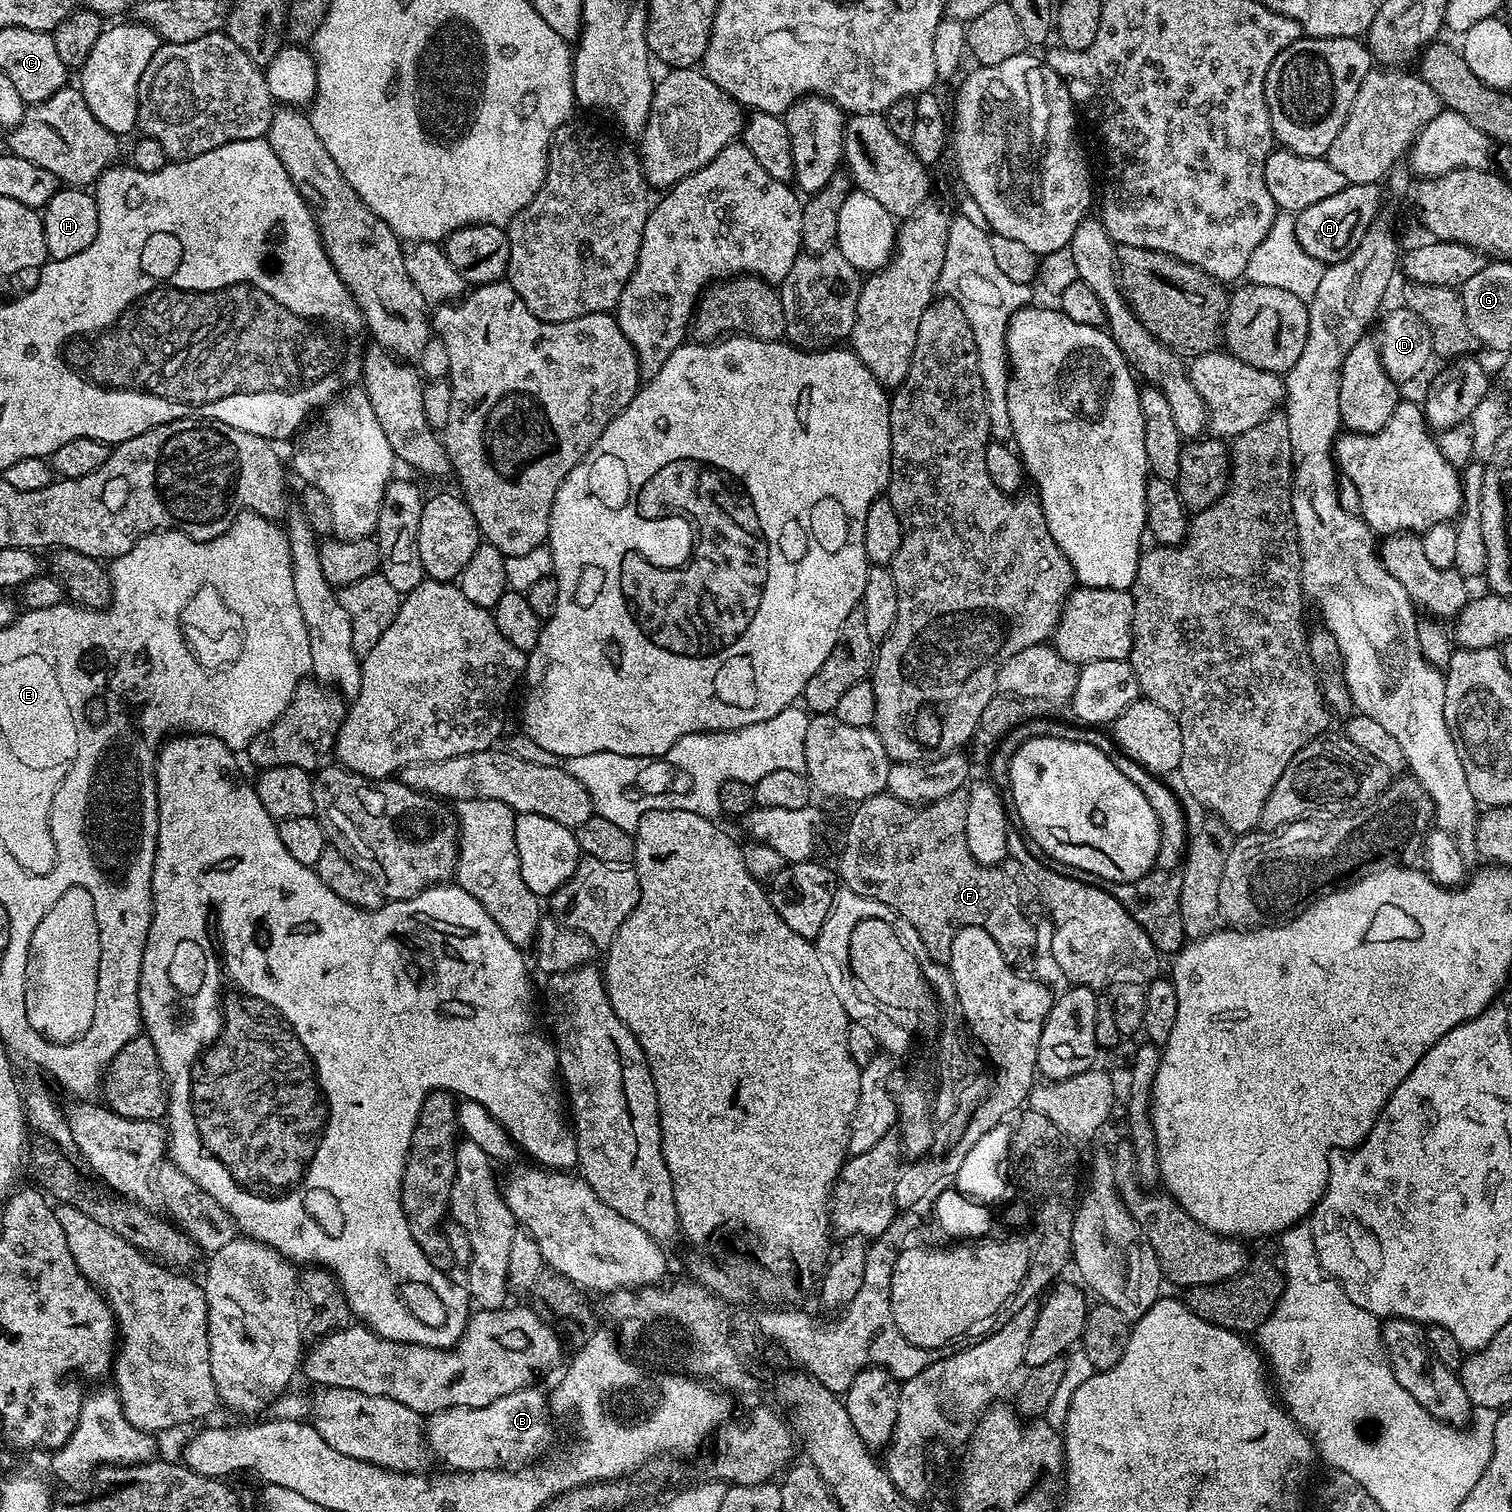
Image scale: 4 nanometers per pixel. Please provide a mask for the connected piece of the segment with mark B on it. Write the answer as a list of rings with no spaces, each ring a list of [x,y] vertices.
[[[536,1386],[514,1390],[490,1406],[447,1408],[426,1420],[426,1439],[433,1457],[452,1470],[477,1472],[490,1468],[515,1470],[539,1461],[552,1444],[550,1404]]]

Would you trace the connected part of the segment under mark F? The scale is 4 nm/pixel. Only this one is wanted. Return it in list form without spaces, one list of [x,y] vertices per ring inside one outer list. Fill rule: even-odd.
[[[961,790],[951,792],[942,798],[932,801],[931,804],[925,804],[916,807],[906,802],[902,802],[897,796],[889,796],[887,791],[879,792],[876,796],[871,796],[865,800],[859,801],[855,805],[856,808],[852,812],[852,817],[848,820],[848,829],[844,832],[844,849],[840,852],[840,872],[838,868],[838,876],[842,879],[843,887],[848,888],[854,894],[870,898],[874,902],[882,902],[886,906],[890,906],[902,918],[906,918],[906,922],[910,922],[910,926],[914,926],[914,930],[918,930],[918,938],[922,945],[925,946],[930,958],[939,964],[947,965],[950,958],[950,942],[954,942],[954,934],[958,934],[958,930],[962,930],[966,926],[978,926],[982,930],[986,930],[986,934],[990,934],[990,938],[994,938],[994,942],[998,942],[998,950],[1002,950],[1002,954],[1007,956],[1009,961],[1016,962],[1019,956],[1024,956],[1033,951],[1036,946],[1036,924],[1030,919],[1029,914],[1020,907],[1019,901],[1013,892],[1011,882],[1006,878],[1003,867],[997,866],[987,868],[984,864],[979,864],[970,854],[970,846],[966,846],[966,802],[968,801],[967,791]]]

